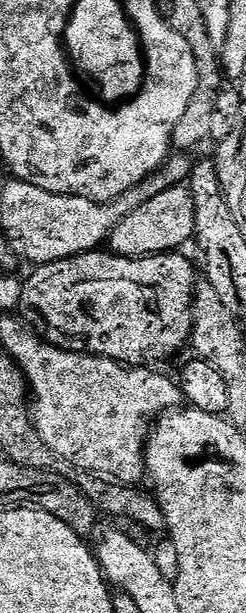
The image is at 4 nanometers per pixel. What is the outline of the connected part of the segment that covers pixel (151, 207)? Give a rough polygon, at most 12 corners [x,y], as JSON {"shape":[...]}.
{"shape":[[189,187],[156,194],[108,239],[117,256],[160,256],[195,239]]}

